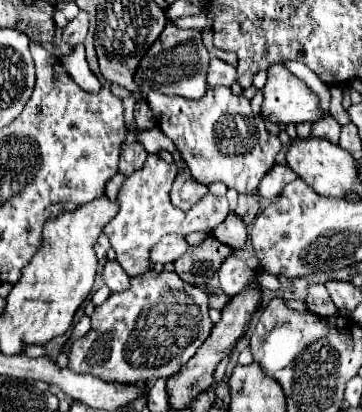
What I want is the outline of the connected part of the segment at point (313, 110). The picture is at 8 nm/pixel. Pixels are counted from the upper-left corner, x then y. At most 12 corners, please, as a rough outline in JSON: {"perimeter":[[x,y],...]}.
{"perimeter":[[268,68],[262,112],[270,122],[316,122],[326,114],[302,80]]}

